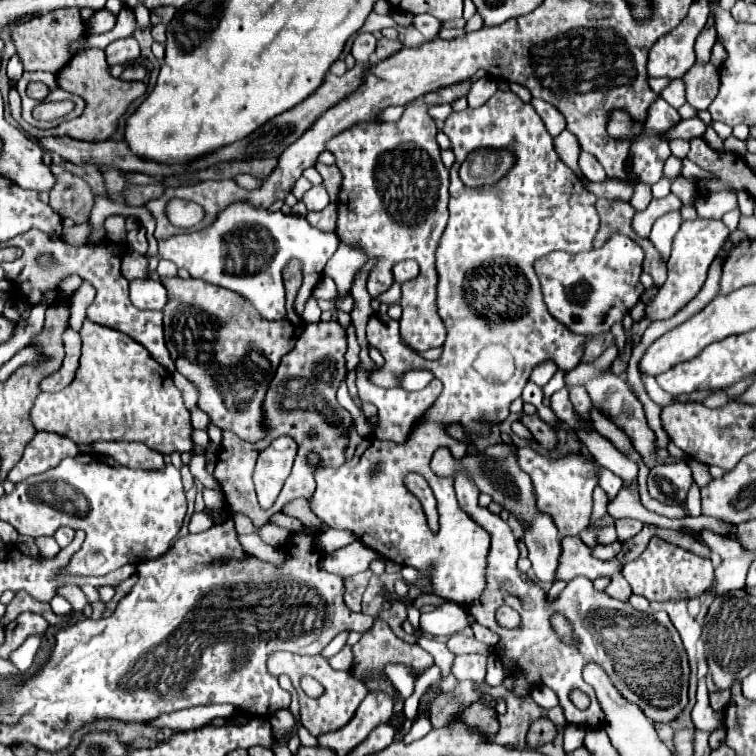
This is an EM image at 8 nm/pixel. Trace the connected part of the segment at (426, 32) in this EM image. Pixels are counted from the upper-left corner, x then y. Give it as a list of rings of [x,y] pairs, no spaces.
[[[415,15],[413,25],[423,33],[425,39],[435,39],[441,29],[441,21],[437,21],[433,15]]]

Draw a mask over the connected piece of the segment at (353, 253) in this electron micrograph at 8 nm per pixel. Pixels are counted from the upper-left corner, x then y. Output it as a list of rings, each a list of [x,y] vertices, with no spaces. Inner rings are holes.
[[[341,241],[341,245],[337,247],[337,253],[333,253],[333,257],[329,259],[329,263],[325,267],[325,275],[331,277],[337,285],[339,299],[345,299],[351,293],[355,275],[361,271],[361,267],[367,261],[369,261],[369,257],[365,255],[365,251],[361,251],[359,247],[345,245]]]

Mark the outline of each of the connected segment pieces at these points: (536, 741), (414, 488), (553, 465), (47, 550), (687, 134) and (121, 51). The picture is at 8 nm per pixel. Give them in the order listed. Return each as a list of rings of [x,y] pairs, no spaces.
[[[547,717],[535,719],[529,727],[529,733],[527,733],[527,745],[531,749],[539,747],[539,745],[545,745],[545,743],[553,741],[555,735],[557,735],[557,725],[551,719],[547,719]]]
[[[409,473],[409,475],[405,477],[405,485],[407,485],[407,489],[421,501],[423,511],[425,511],[427,521],[429,521],[429,527],[431,527],[433,531],[437,531],[437,503],[435,503],[435,499],[433,499],[433,491],[431,491],[429,483],[427,483],[421,475]]]
[[[529,447],[517,448],[517,459],[521,469],[531,475],[535,497],[537,497],[537,507],[555,519],[559,537],[563,539],[567,535],[579,535],[579,531],[589,525],[589,517],[591,517],[591,505],[593,505],[591,495],[597,485],[595,467],[583,455],[553,461],[553,459],[539,455],[537,451]]]
[[[39,537],[37,539],[37,547],[39,547],[39,551],[41,551],[43,557],[55,557],[61,551],[61,547],[57,545],[57,541],[53,537],[47,537],[47,539]]]
[[[693,117],[693,119],[685,119],[685,121],[679,121],[665,137],[667,139],[677,139],[677,137],[683,137],[683,139],[693,139],[693,137],[703,137],[703,133],[707,131],[707,123],[699,117]]]
[[[133,37],[117,39],[111,45],[107,45],[105,51],[107,51],[107,63],[119,65],[119,63],[127,63],[139,55],[139,43]]]

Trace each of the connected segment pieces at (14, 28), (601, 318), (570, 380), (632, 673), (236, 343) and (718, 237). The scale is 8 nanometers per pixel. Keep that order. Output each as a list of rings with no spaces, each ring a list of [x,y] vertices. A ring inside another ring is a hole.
[[[55,9],[41,17],[31,17],[25,21],[15,21],[9,25],[11,41],[25,67],[25,71],[51,71],[57,73],[73,53],[71,43],[83,41],[87,37],[87,23],[81,19],[79,9]]]
[[[613,235],[605,247],[591,249],[587,253],[549,253],[535,263],[535,271],[539,275],[549,313],[569,331],[593,339],[609,333],[611,327],[623,321],[625,313],[639,303],[645,291],[643,283],[639,281],[641,263],[643,249],[625,235]]]
[[[611,345],[605,349],[605,353],[595,359],[593,363],[579,363],[575,369],[571,369],[567,375],[565,375],[565,381],[567,381],[567,387],[571,385],[583,385],[587,387],[587,393],[591,397],[591,403],[595,409],[599,409],[601,413],[613,413],[613,417],[617,417],[617,421],[613,421],[629,439],[631,443],[635,445],[635,449],[641,453],[643,461],[647,467],[655,467],[659,465],[661,461],[657,461],[651,453],[653,449],[653,439],[656,439],[655,433],[647,427],[647,419],[645,419],[645,409],[643,409],[643,403],[637,399],[637,395],[629,389],[627,381],[623,377],[617,377],[617,375],[611,375],[607,369],[611,365],[611,361],[617,357],[619,349],[617,345]]]
[[[459,473],[455,479],[455,493],[461,507],[465,507],[467,515],[477,521],[487,533],[491,533],[491,549],[489,549],[489,567],[487,567],[487,587],[485,593],[471,603],[471,613],[475,615],[477,623],[489,627],[495,631],[501,641],[495,647],[499,653],[513,657],[517,669],[523,669],[533,685],[539,685],[539,681],[547,687],[551,687],[559,703],[565,711],[565,719],[573,725],[583,727],[595,727],[603,725],[605,715],[597,703],[593,688],[583,681],[581,669],[587,661],[595,661],[603,665],[607,675],[611,677],[613,685],[619,689],[619,693],[631,701],[641,705],[643,713],[661,723],[671,723],[687,705],[687,687],[689,687],[689,665],[687,655],[683,649],[683,643],[679,639],[677,629],[669,621],[665,611],[635,611],[629,603],[621,603],[613,597],[609,597],[603,591],[595,591],[593,583],[587,577],[575,577],[567,583],[567,587],[559,593],[559,597],[547,605],[545,593],[537,583],[533,583],[525,573],[517,571],[515,563],[519,559],[519,549],[515,543],[515,537],[505,521],[501,521],[499,515],[493,515],[489,509],[483,509],[477,505],[479,489],[475,483],[465,475]],[[501,605],[513,607],[521,615],[521,629],[503,629],[497,619],[495,611]],[[553,611],[563,613],[575,629],[577,641],[565,645],[557,639],[555,631],[551,629],[549,617]],[[573,689],[581,689],[590,698],[589,709],[585,711],[571,711],[571,699],[569,693]],[[667,693],[669,693],[669,715],[661,715],[661,711],[667,707]]]
[[[291,260],[283,269],[286,315],[281,321],[265,321],[245,297],[231,289],[201,279],[163,279],[169,293],[169,303],[163,309],[165,343],[177,371],[197,385],[197,405],[211,417],[211,423],[237,433],[249,443],[257,443],[267,435],[263,401],[269,381],[281,357],[297,343],[297,325],[299,335],[305,327],[293,306],[302,278],[300,262]]]
[[[707,219],[685,221],[673,239],[673,251],[671,251],[671,257],[667,263],[669,277],[667,277],[665,285],[659,289],[653,303],[647,305],[645,317],[669,319],[681,307],[685,307],[693,299],[693,295],[697,295],[699,289],[703,287],[703,283],[707,279],[707,269],[709,269],[711,261],[717,257],[717,251],[723,247],[725,241],[727,241],[727,225],[723,221],[707,221]]]

